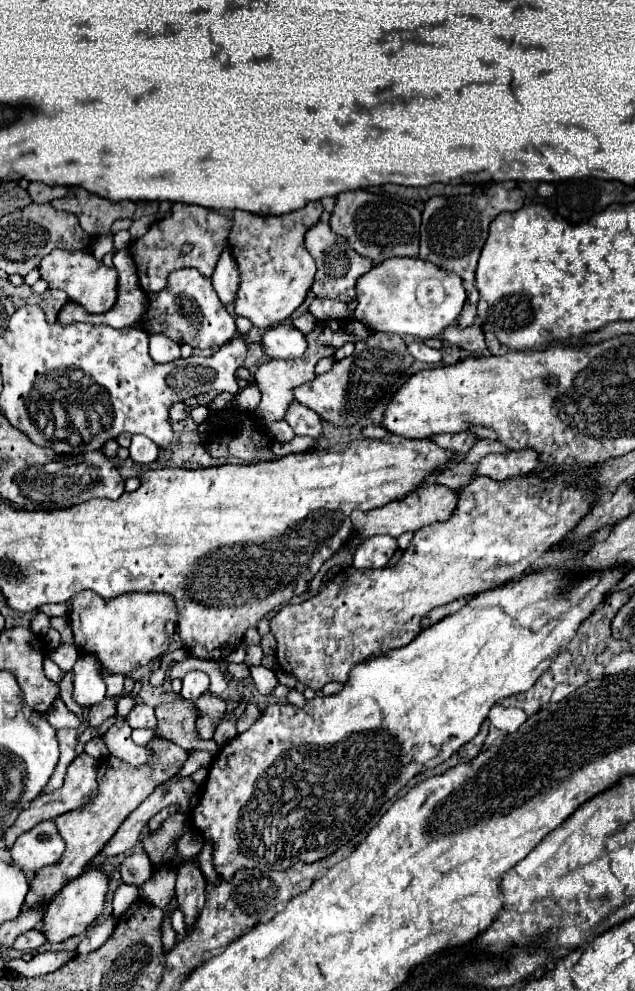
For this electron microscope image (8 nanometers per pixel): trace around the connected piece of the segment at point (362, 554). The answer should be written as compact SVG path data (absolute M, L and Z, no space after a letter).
M372 536L354 550L354 568L384 568L396 550L396 538Z

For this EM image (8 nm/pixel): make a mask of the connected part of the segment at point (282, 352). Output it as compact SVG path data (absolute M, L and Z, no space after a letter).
M280 324L266 330L262 338L262 350L270 358L300 358L306 352L306 334L292 324Z

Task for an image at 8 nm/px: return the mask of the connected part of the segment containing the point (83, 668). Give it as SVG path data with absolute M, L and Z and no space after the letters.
M82 654L74 666L72 700L86 710L100 704L106 696L106 686L100 678L100 672L102 668L92 654Z

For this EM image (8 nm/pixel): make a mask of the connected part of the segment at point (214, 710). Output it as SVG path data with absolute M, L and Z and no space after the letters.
M206 692L196 700L198 718L196 721L198 735L203 740L213 738L215 723L221 719L228 710L228 704L222 698Z

